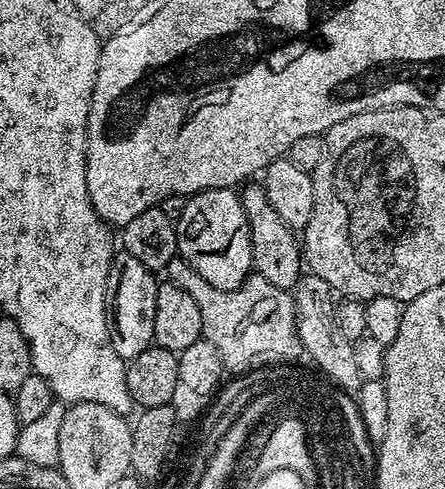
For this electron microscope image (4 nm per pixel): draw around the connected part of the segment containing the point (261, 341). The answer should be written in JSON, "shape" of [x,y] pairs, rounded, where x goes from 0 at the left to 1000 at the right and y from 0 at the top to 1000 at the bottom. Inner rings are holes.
{"shape":[[[402,521],[382,530],[373,564],[384,581],[409,587],[409,595],[422,597],[436,620],[445,620],[456,695],[481,701],[515,765],[542,767],[602,746],[656,742],[667,736],[665,728],[676,728],[663,620],[649,593],[622,591],[616,579],[598,579],[582,562],[560,562],[526,593],[490,593]]]}

